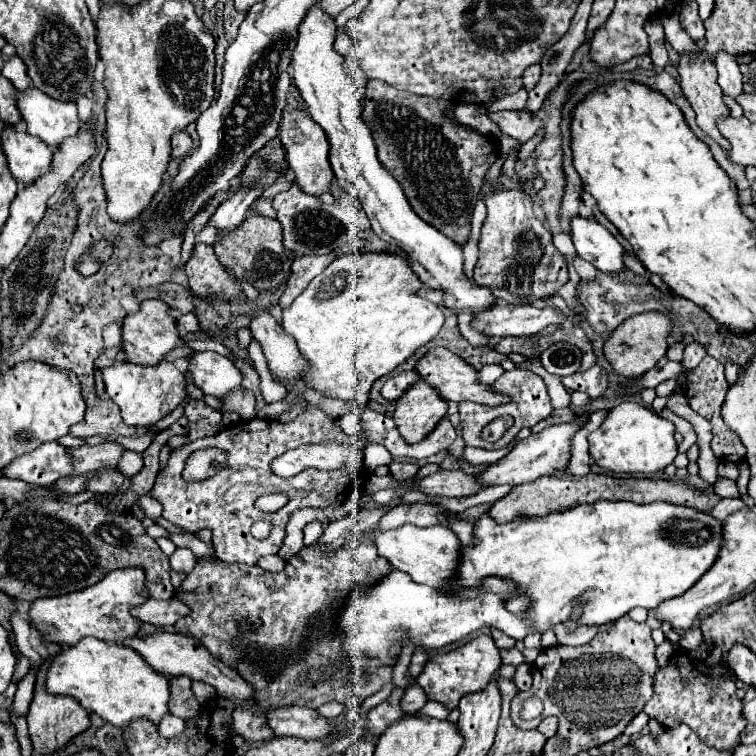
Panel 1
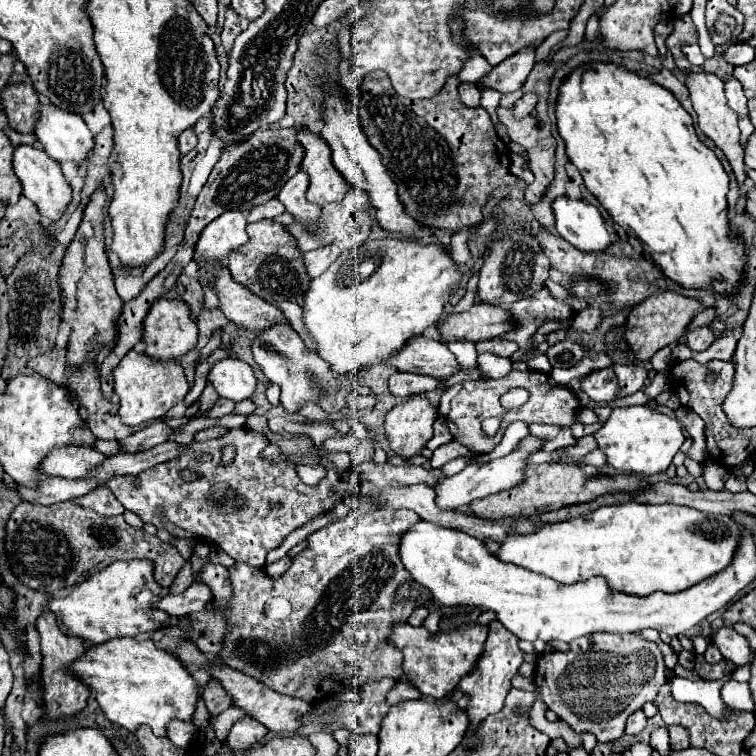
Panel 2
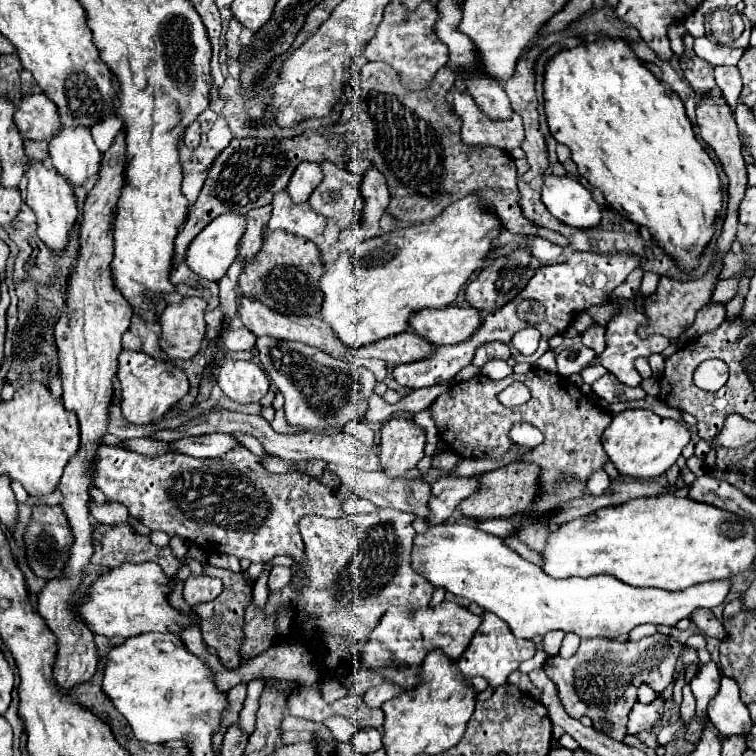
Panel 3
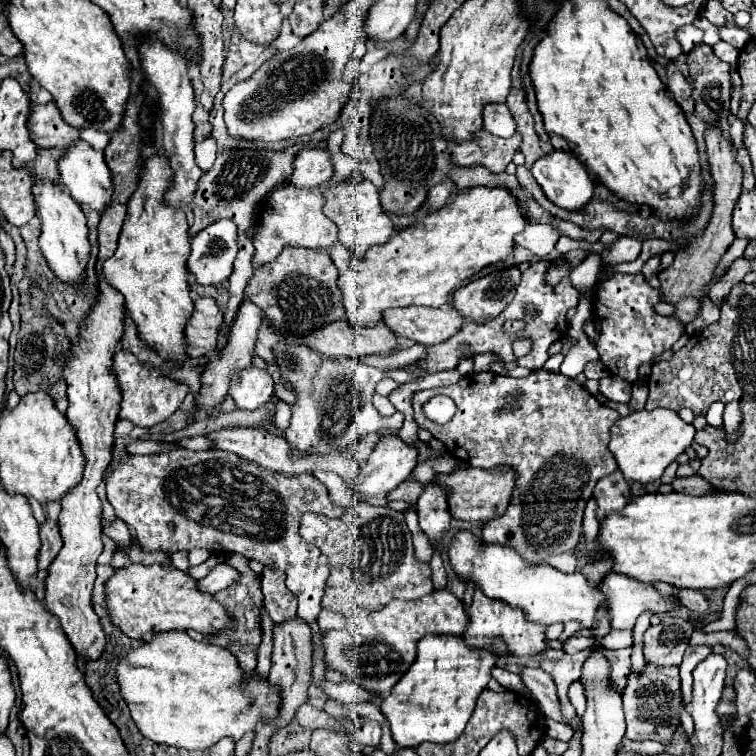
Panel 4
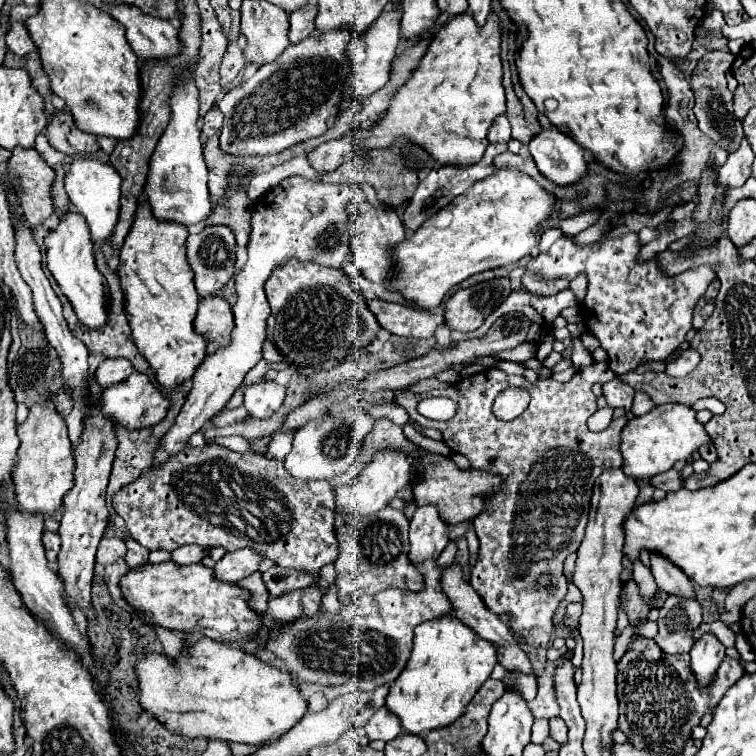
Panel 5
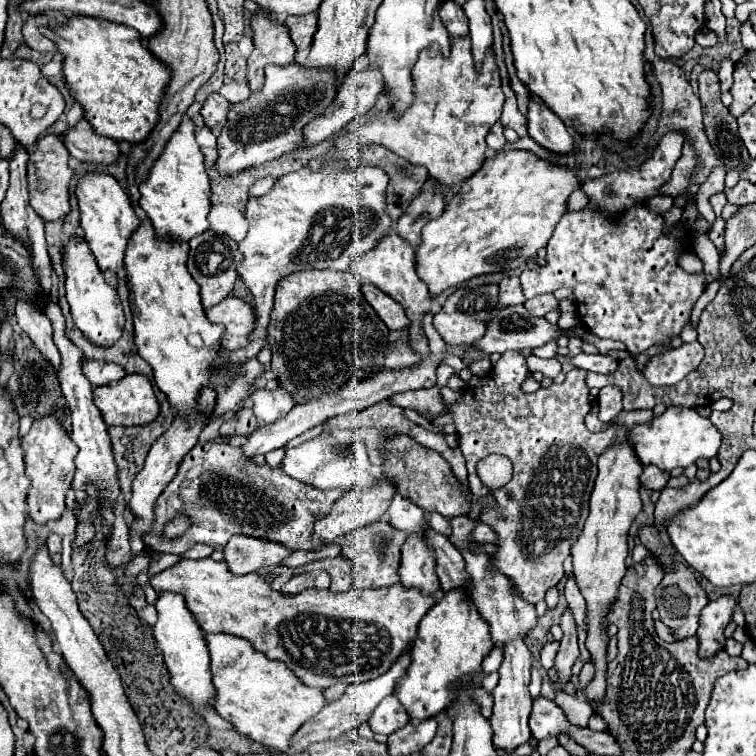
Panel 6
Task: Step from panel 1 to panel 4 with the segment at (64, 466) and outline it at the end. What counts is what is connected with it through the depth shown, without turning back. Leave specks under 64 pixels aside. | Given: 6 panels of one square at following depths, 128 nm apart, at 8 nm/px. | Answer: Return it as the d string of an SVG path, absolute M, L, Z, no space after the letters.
M172 450L152 456L130 456L106 478L108 502L114 506L116 516L134 530L136 540L144 552L178 552L204 548L208 552L236 552L248 560L280 568L288 576L288 588L298 596L298 616L312 622L320 614L320 600L324 596L324 584L328 580L328 556L322 556L320 548L304 542L300 536L300 516L304 512L318 512L324 516L340 518L344 510L334 506L328 498L326 486L312 474L280 474L268 468L260 468L248 460L236 458L220 450Z

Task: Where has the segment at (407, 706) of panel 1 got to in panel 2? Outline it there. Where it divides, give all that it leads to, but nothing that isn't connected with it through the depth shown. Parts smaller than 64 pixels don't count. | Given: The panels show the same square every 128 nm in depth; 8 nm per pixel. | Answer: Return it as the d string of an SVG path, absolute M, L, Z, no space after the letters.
M398 680L396 686L386 694L386 700L388 700L388 704L398 704L402 700L416 700L420 696L422 694L412 684L408 684L406 680Z

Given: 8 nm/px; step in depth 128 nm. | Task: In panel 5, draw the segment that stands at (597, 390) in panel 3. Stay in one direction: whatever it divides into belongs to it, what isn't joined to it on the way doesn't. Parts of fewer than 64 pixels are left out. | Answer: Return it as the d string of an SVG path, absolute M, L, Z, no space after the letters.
M614 378L614 380L610 380L610 382L606 382L602 386L602 392L604 392L604 398L606 398L610 408L622 408L622 410L630 412L634 390L628 384L624 384L618 378Z

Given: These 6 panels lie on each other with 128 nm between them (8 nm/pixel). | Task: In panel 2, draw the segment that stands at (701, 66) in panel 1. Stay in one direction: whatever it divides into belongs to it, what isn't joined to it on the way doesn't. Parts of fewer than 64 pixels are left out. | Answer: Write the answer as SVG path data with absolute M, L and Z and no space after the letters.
M688 74L688 90L690 98L694 104L694 110L698 114L698 126L700 130L724 152L726 160L730 162L738 184L746 180L746 170L744 170L744 150L740 146L740 130L738 130L738 116L732 112L724 100L724 82L714 76L714 74Z

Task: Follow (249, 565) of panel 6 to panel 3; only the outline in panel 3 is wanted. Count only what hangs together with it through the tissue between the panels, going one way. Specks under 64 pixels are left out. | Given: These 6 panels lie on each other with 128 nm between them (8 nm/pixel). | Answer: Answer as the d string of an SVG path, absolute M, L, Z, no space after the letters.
M190 576L184 582L184 600L190 606L202 604L202 602L210 602L222 592L222 586L224 584L220 584L220 580L210 578L210 576L200 576L200 578Z

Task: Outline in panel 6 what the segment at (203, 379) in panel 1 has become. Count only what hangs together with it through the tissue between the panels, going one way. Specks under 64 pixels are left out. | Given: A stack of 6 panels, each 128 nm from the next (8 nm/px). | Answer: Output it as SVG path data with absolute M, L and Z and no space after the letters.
M276 388L272 392L256 390L250 398L254 402L254 414L262 424L272 424L294 408L294 400L282 388Z

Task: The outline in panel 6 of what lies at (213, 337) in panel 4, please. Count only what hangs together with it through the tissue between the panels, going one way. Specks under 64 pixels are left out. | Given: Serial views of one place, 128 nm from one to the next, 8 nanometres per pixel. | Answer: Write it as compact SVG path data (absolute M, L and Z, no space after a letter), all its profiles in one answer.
M228 296L222 304L216 304L206 310L210 322L218 322L226 326L226 334L222 346L226 350L240 350L250 344L252 328L256 328L256 312L252 304L242 298Z

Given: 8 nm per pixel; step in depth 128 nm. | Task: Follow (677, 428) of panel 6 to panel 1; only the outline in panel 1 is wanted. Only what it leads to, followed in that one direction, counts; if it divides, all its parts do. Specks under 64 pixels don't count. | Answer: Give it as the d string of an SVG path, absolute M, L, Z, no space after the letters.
M622 402L614 406L602 426L588 436L590 456L598 466L624 474L654 474L664 470L678 454L674 424L644 404Z

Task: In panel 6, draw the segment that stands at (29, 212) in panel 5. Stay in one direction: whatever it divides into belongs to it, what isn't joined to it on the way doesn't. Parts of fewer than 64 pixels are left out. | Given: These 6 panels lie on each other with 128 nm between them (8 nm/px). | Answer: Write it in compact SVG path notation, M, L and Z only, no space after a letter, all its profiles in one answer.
M48 134L38 140L34 152L30 152L28 160L28 184L30 184L30 204L40 216L48 220L60 220L70 212L70 182L74 178L74 170L68 166L70 154L66 152L62 134Z

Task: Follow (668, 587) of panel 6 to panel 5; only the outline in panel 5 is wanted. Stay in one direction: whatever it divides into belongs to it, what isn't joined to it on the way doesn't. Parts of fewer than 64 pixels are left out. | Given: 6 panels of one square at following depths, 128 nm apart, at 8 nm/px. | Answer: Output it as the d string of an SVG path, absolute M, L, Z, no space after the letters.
M668 594L660 608L660 632L654 638L668 654L688 652L692 648L692 634L702 624L702 604L698 600L680 600Z

